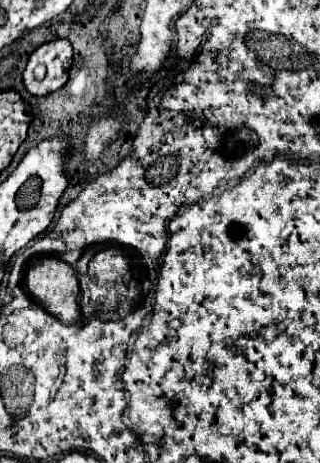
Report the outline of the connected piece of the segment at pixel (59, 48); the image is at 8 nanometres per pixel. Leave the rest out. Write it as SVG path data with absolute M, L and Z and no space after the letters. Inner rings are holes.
M53 40L53 42L39 46L29 56L27 68L23 72L25 90L33 96L47 96L47 94L59 90L69 78L71 58L73 58L73 50L71 50L69 40ZM39 64L43 64L47 68L47 74L41 80L37 80L33 74L35 66L39 66Z

